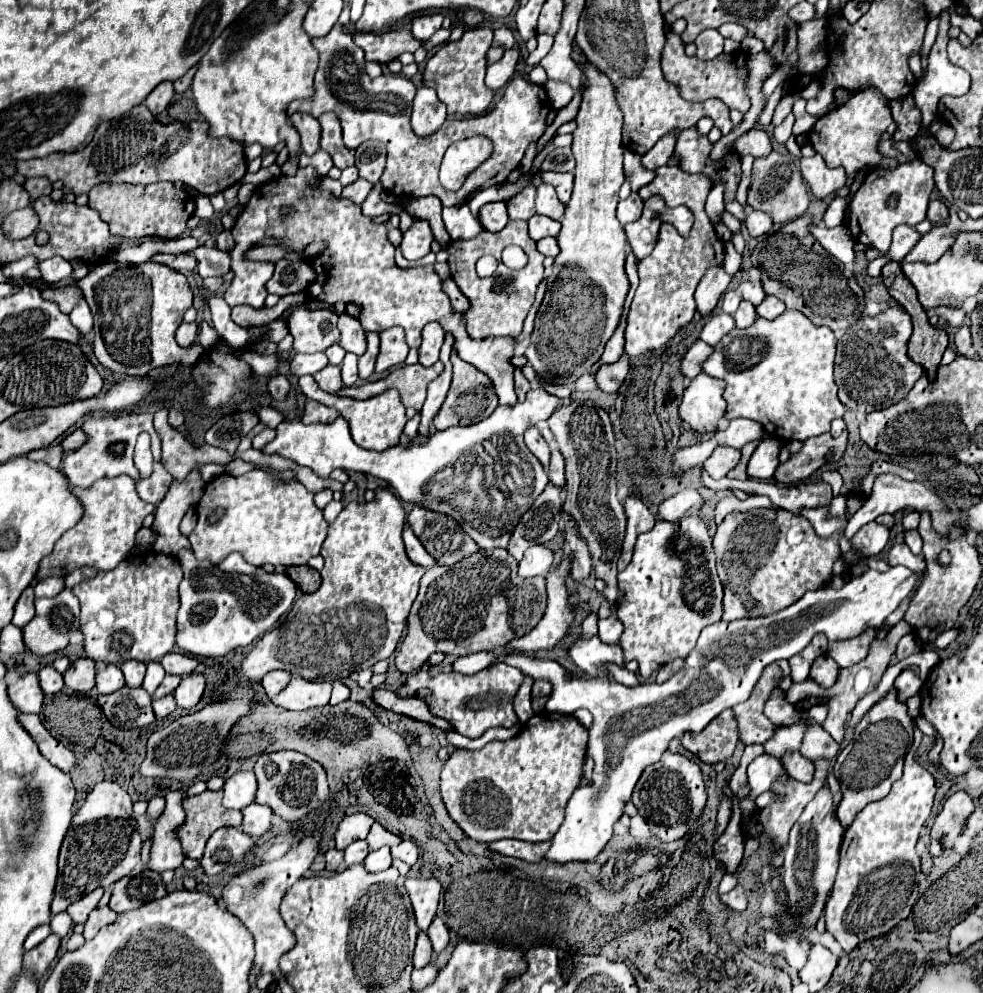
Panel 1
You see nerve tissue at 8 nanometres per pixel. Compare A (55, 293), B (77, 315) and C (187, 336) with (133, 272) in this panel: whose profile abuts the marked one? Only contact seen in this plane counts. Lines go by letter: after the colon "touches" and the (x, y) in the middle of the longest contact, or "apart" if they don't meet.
A: touches (81, 289)
B: touches (92, 316)
C: touches (177, 341)

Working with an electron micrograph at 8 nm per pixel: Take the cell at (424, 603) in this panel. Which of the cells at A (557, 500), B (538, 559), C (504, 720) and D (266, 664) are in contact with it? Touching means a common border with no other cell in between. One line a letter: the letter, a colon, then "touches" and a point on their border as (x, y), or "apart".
A: touches (511, 555)
B: touches (526, 577)
C: touches (416, 670)
D: touches (411, 607)

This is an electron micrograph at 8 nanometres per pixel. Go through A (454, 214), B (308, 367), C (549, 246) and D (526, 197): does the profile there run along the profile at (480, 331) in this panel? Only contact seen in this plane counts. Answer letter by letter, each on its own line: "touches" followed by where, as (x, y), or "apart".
A: touches (469, 239)
B: apart
C: touches (539, 250)
D: touches (518, 220)

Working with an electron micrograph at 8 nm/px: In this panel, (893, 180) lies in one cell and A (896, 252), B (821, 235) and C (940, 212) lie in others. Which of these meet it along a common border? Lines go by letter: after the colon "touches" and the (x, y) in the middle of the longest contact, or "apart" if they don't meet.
A: touches (893, 231)
B: touches (850, 232)
C: touches (927, 208)

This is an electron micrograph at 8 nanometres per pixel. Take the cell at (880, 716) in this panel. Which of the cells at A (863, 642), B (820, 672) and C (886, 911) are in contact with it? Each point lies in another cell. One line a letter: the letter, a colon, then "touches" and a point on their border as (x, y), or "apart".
A: apart
B: apart
C: touches (898, 778)

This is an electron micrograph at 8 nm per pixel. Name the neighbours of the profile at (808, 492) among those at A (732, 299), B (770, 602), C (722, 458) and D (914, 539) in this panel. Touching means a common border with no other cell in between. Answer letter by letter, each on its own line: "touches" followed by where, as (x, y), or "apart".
A: apart
B: touches (787, 510)
C: touches (712, 476)
D: apart

